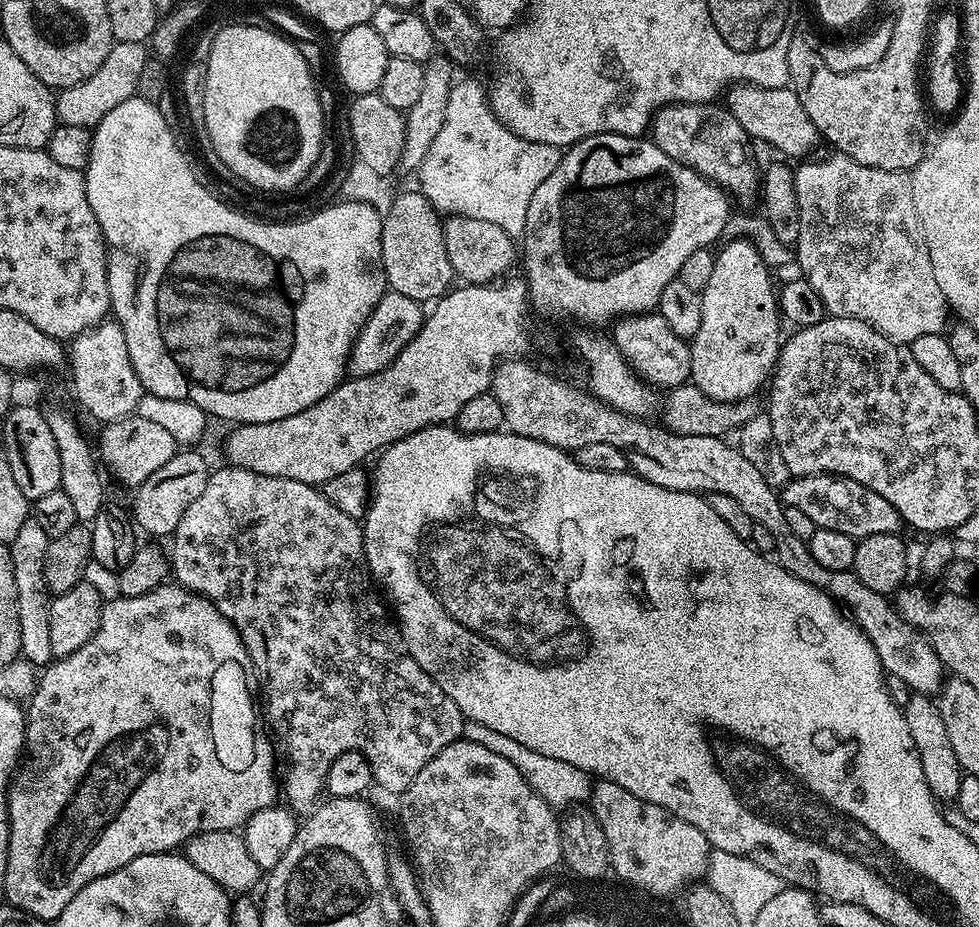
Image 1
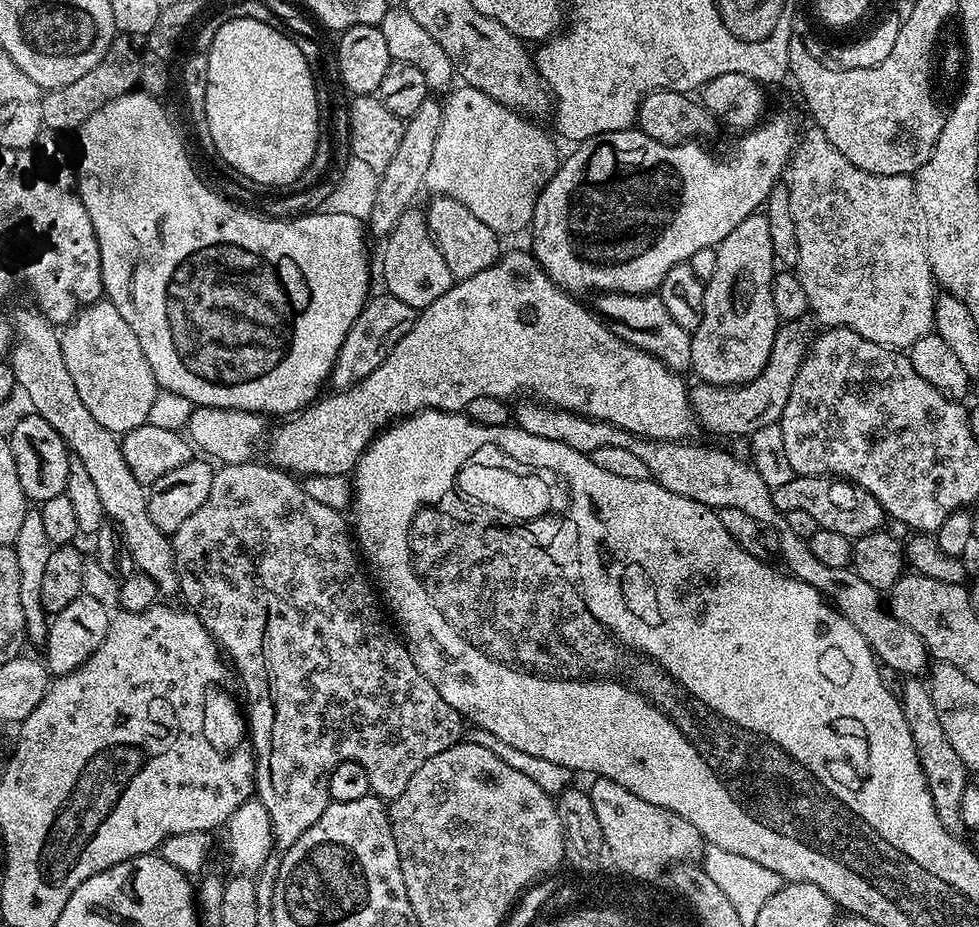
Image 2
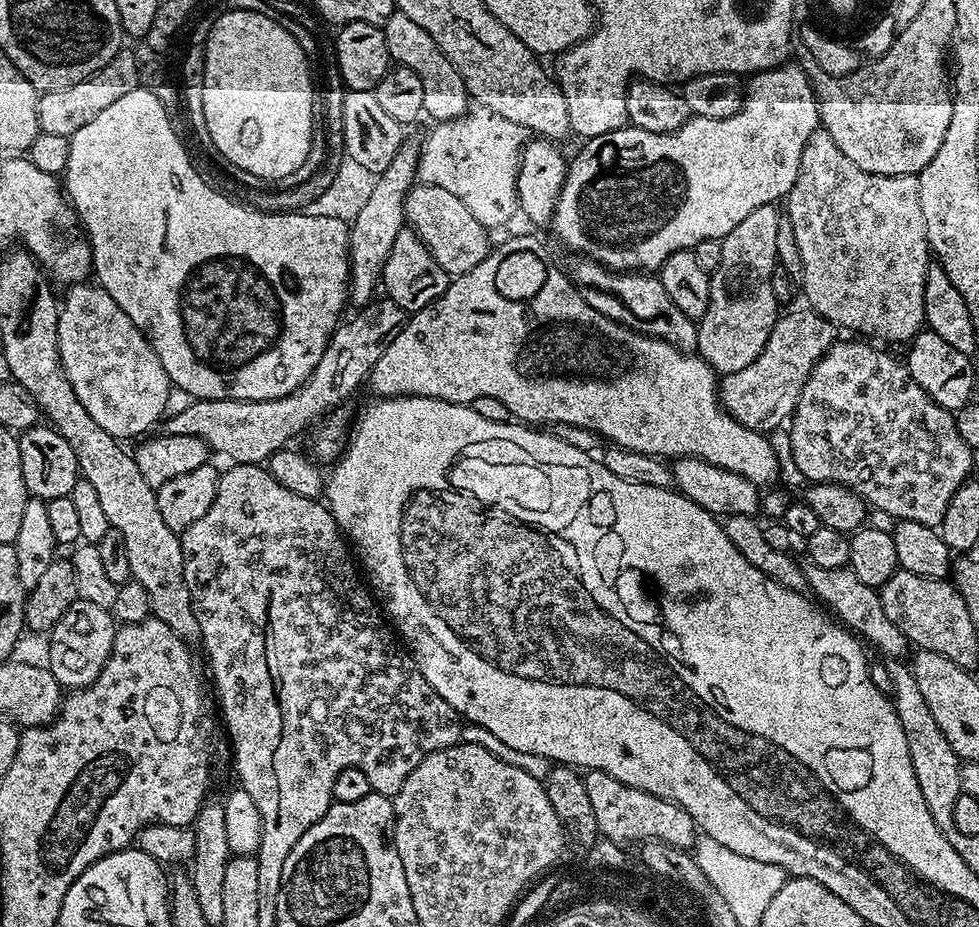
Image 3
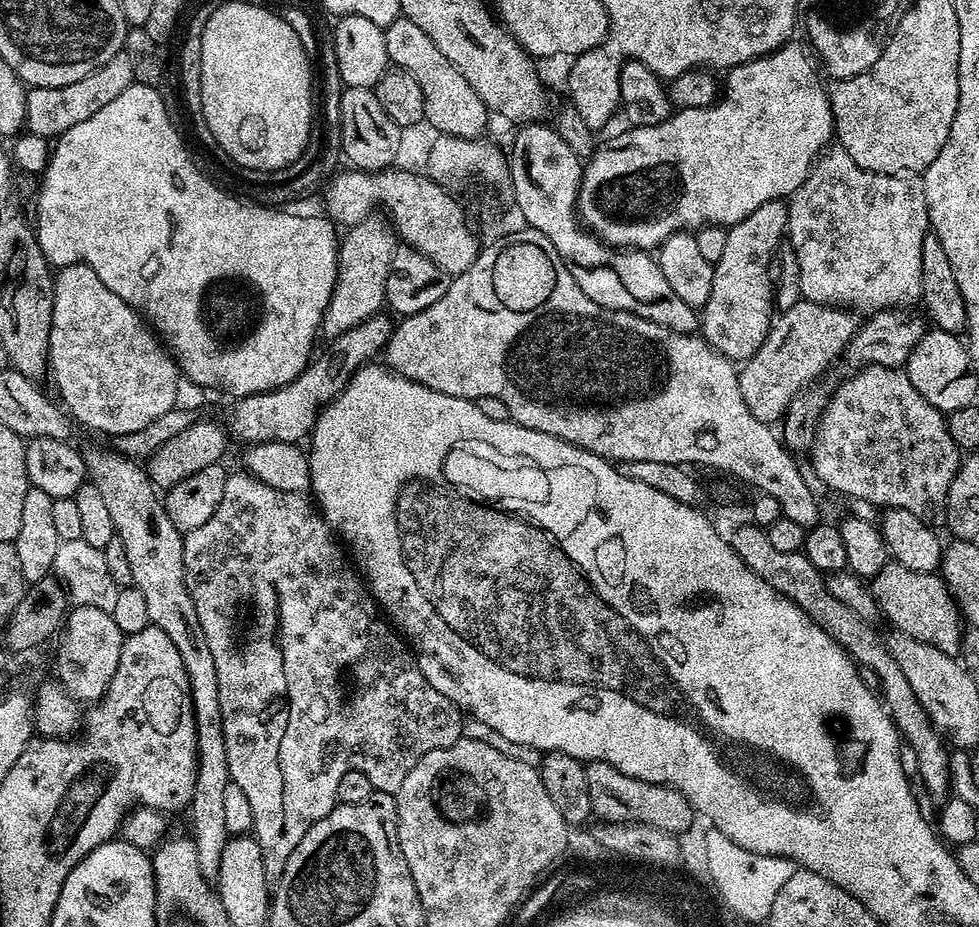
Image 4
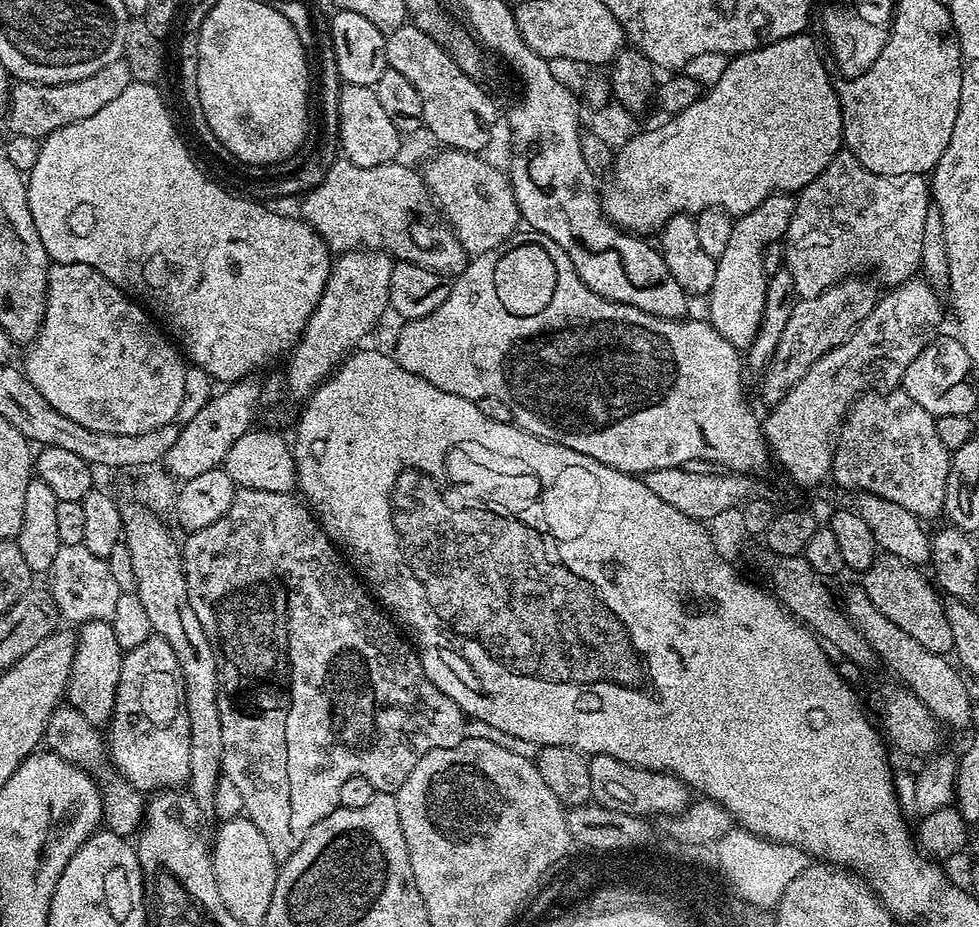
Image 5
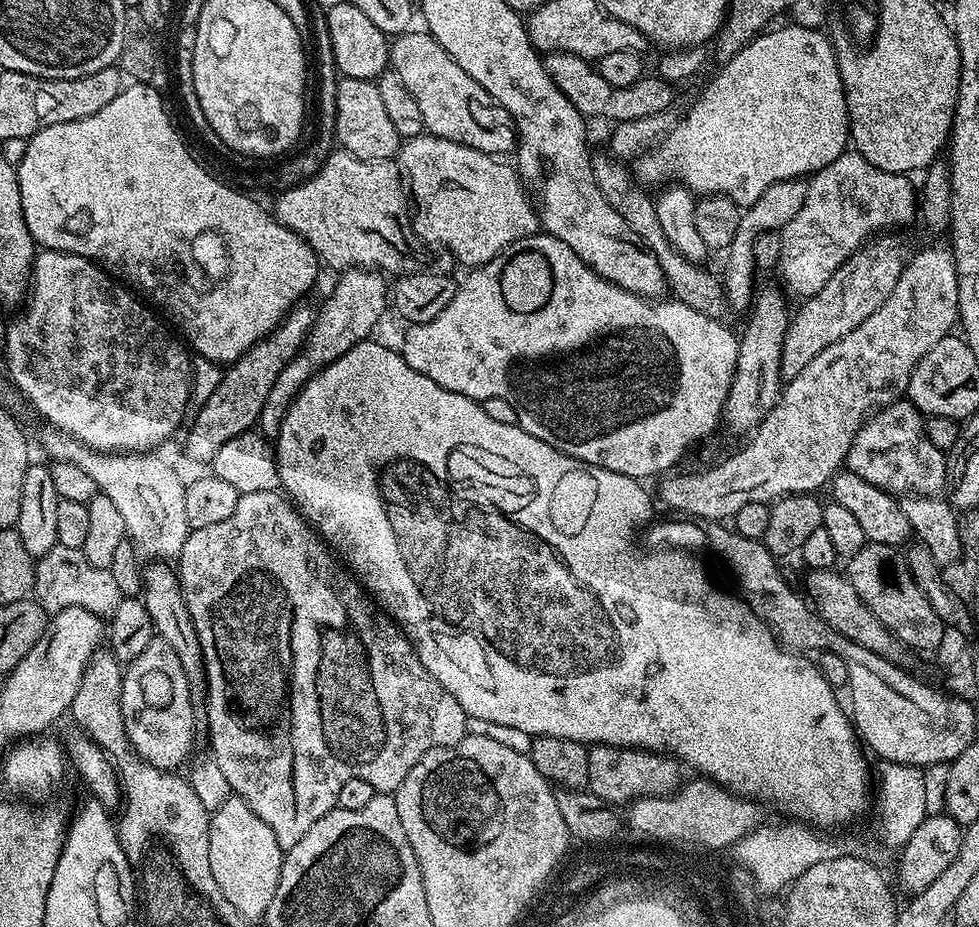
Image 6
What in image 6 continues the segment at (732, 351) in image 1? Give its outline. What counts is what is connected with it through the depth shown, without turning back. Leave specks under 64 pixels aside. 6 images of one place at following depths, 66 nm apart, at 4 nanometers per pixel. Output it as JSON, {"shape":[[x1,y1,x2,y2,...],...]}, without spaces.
{"shape":[[804,178,774,182,774,186,762,190,758,202,747,205,743,209,738,234,734,234,734,242,726,250,728,261,724,264,724,272,722,271,724,297,728,299,728,307,733,313,740,312,743,308,745,311,751,305,758,288,756,285,756,239,763,232,774,231,775,233,777,230,783,230,792,221,794,214,802,210,802,202,806,202,807,189,808,180]]}

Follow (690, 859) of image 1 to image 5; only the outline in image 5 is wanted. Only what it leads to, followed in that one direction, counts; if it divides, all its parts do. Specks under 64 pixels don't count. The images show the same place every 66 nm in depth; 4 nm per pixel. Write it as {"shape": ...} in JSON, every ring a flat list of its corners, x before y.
{"shape":[[593,756,590,766,590,790,592,800,606,810,647,817,648,812,680,814,689,807,690,789,683,780,671,772,655,772,649,768,635,768,613,756]]}

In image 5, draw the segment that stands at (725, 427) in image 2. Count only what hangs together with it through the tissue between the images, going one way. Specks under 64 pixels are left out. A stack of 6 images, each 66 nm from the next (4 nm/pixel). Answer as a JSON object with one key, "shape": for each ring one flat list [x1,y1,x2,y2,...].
{"shape":[[853,274,832,284,814,298,797,299,794,314,790,314,786,330,782,330,778,350,774,350,774,358,761,375,764,377,760,380,760,396,765,400,765,405,777,404,804,377,806,370,822,358,822,354,834,350,834,346,843,342,871,314,878,291,870,281,860,279,864,278]]}

